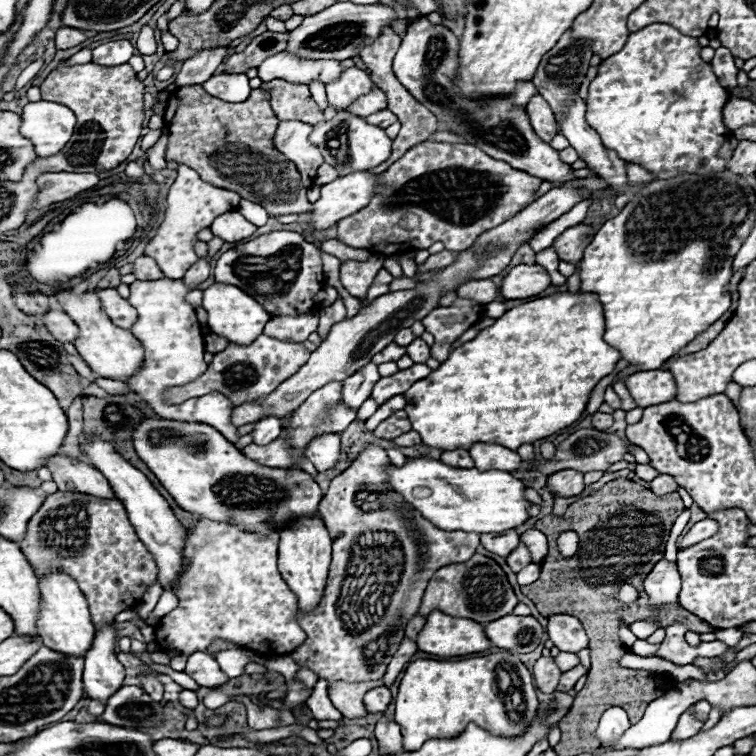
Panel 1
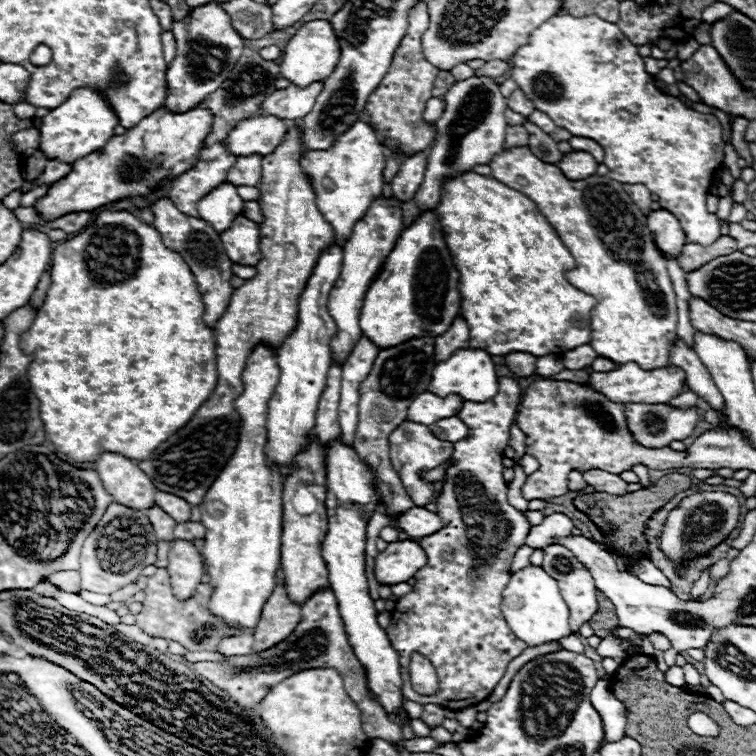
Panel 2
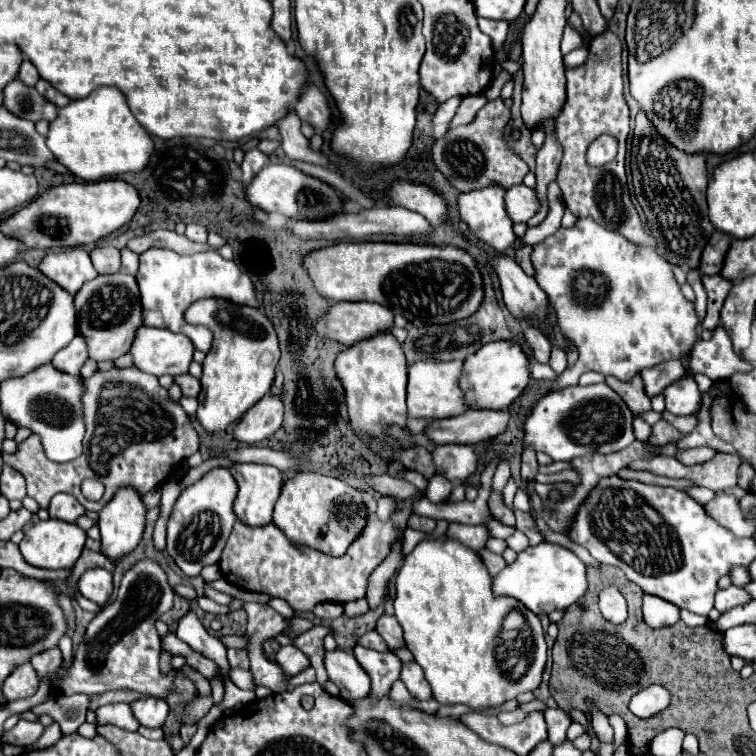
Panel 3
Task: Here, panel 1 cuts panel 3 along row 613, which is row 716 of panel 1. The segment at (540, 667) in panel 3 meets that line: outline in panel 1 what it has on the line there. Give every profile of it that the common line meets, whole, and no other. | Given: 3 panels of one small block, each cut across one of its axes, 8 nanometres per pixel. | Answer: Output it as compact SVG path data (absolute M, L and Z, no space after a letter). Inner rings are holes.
M498 652L482 658L468 658L460 662L438 662L438 660L414 660L408 664L404 678L398 686L396 696L396 722L402 728L404 750L418 750L430 738L458 736L468 722L488 728L492 734L516 736L526 730L532 716L536 714L538 698L532 672L520 662L516 654Z

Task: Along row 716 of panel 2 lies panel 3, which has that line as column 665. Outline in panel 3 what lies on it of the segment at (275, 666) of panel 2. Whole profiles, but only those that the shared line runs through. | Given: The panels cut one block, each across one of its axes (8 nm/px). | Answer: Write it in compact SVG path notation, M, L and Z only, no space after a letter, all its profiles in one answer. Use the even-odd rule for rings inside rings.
M668 360L668 362L662 362L654 368L646 368L642 370L642 380L644 380L644 390L650 398L658 396L664 392L666 386L674 384L676 380L680 380L684 376L682 372L682 362L680 360Z

